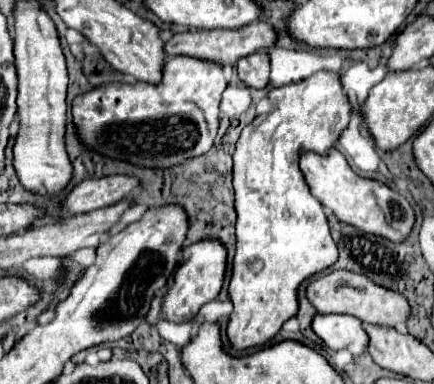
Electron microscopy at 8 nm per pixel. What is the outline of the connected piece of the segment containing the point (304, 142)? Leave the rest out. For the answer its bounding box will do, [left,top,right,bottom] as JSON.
[228,71,350,349]

